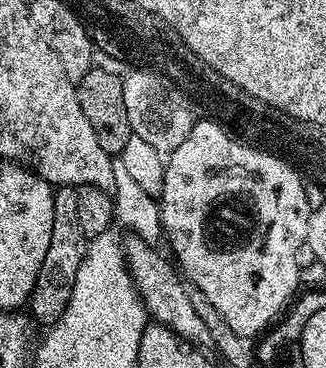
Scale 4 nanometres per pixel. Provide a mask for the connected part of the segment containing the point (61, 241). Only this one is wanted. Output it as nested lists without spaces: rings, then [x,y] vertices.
[[[72,186],[57,187],[52,208],[52,240],[48,244],[44,264],[40,264],[40,276],[36,276],[36,284],[32,288],[28,303],[29,313],[35,323],[53,324],[64,316],[68,300],[72,300],[78,284],[80,264],[86,255],[87,245],[84,227],[80,225],[80,196],[77,189]]]

